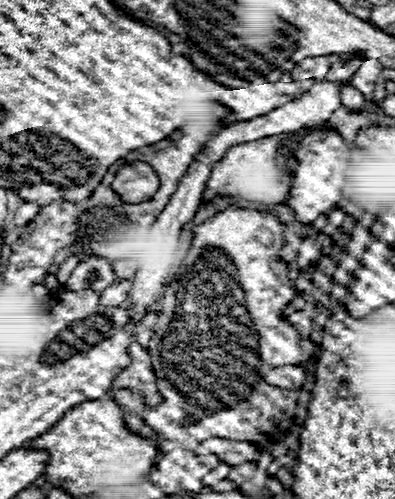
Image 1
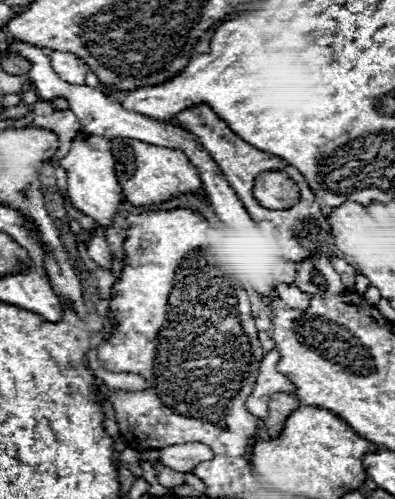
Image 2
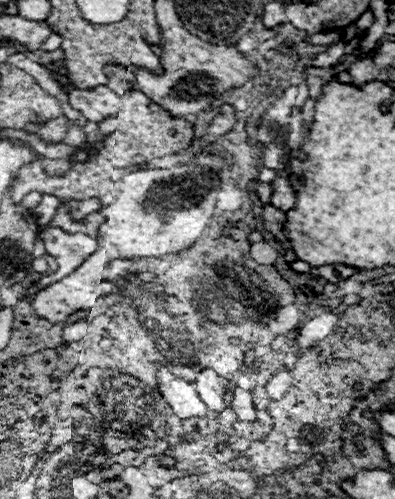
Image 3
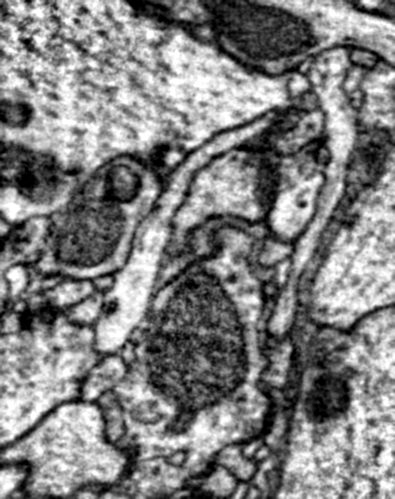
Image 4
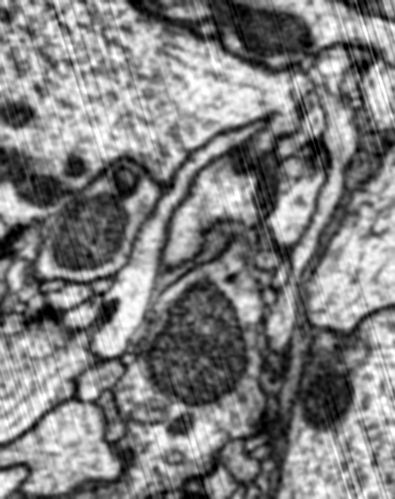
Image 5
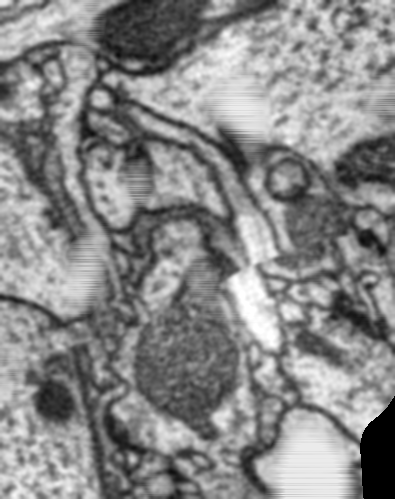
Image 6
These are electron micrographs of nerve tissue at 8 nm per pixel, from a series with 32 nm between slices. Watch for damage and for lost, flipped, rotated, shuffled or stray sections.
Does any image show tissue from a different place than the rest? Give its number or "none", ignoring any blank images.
3

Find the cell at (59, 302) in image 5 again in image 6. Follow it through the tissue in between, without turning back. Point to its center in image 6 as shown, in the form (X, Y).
(307, 292)

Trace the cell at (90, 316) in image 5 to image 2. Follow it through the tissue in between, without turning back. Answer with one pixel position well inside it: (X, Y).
(287, 294)

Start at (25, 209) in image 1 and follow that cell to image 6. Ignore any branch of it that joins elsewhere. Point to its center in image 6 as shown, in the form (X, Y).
(379, 231)

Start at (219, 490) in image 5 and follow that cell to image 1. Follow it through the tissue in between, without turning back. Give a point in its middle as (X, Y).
(242, 474)

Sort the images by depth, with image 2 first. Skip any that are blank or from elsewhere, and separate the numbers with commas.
2, 1, 6, 4, 5

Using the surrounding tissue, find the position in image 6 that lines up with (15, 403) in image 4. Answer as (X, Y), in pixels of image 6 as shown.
(366, 408)

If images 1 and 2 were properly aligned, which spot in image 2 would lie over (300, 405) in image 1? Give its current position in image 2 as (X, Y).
(111, 410)

